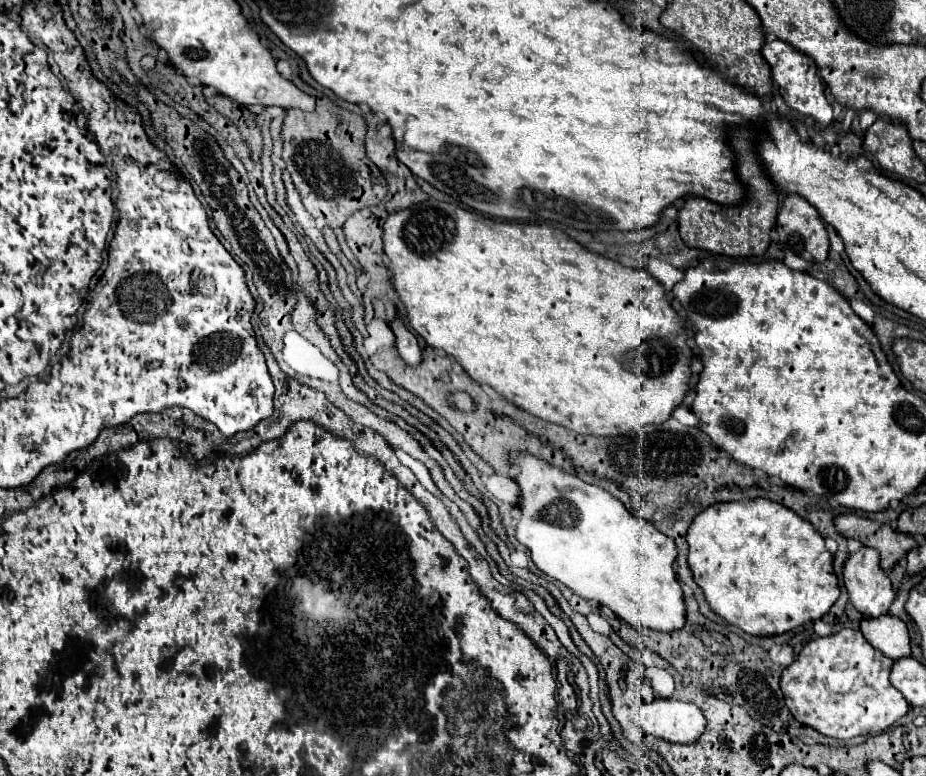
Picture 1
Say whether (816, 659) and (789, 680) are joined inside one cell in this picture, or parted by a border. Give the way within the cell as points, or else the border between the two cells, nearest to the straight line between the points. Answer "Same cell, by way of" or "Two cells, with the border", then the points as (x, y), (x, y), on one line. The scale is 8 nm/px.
Same cell, by way of (802, 668)

